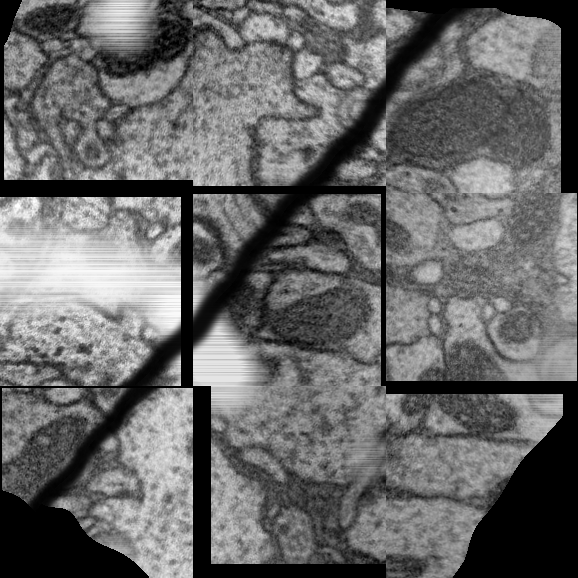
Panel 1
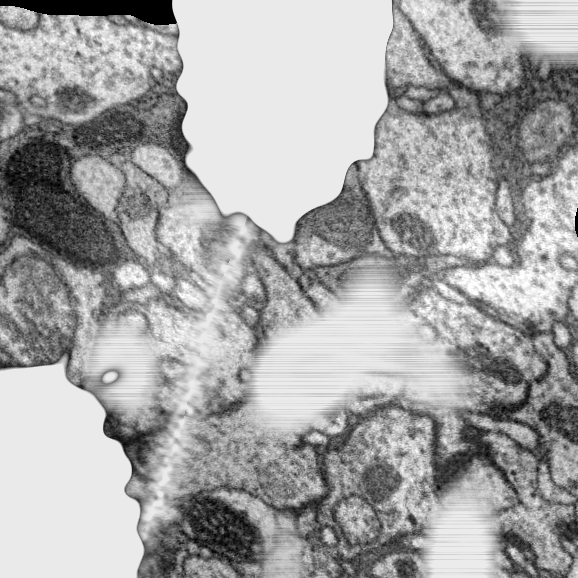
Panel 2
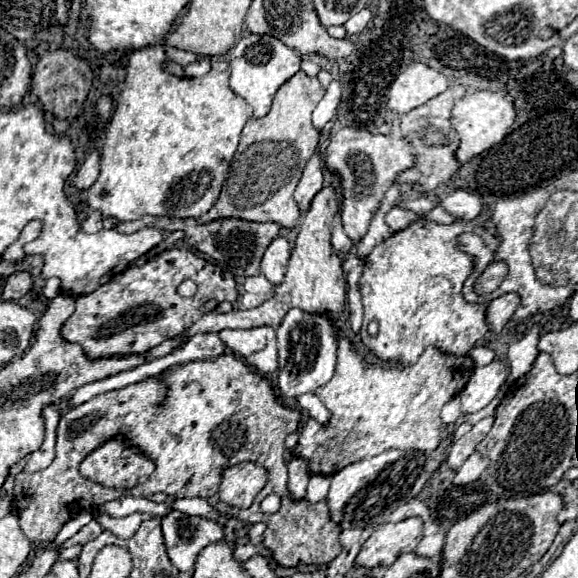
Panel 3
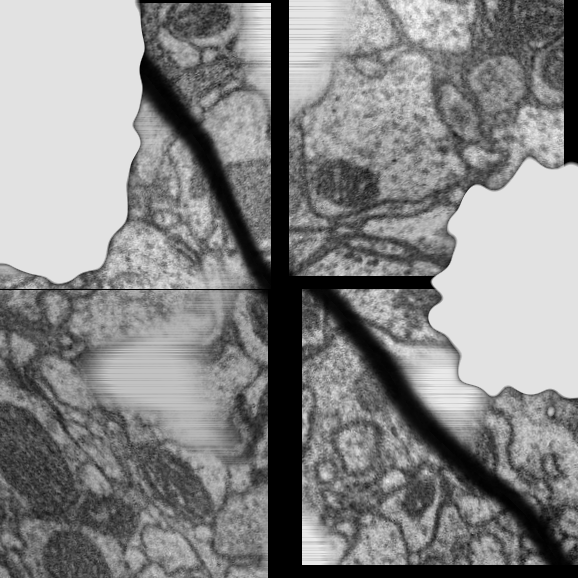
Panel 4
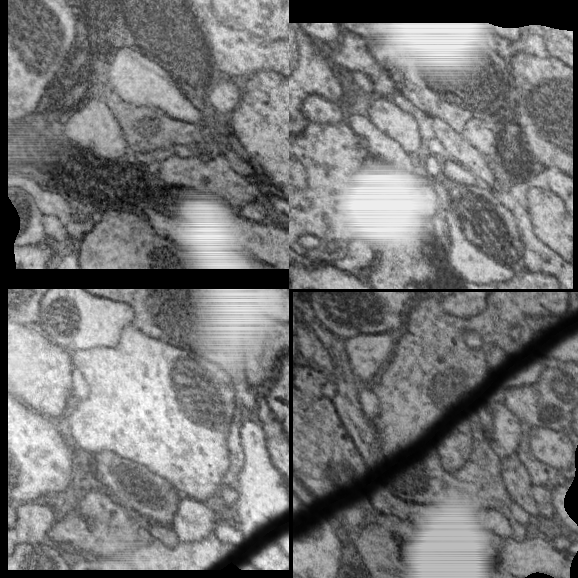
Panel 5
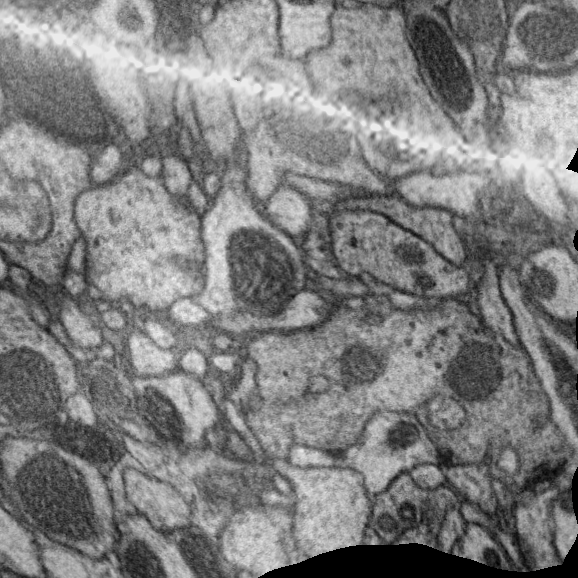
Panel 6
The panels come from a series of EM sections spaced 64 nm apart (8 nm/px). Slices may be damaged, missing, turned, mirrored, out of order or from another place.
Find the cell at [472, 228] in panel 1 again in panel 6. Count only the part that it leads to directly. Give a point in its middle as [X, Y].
[125, 8]

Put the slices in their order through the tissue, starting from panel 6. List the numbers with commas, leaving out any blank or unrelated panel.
6, 5, 4, 3, 2, 1

